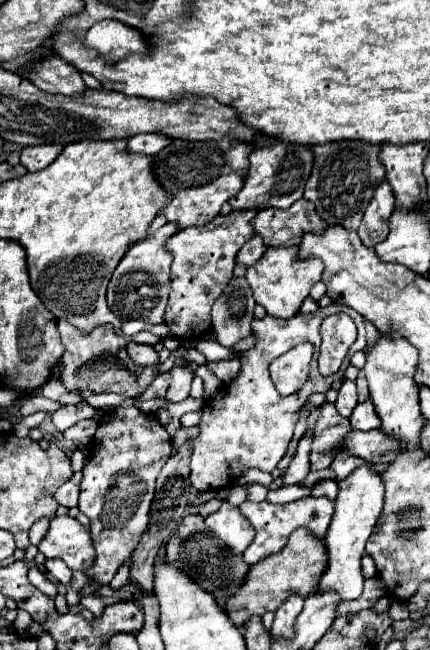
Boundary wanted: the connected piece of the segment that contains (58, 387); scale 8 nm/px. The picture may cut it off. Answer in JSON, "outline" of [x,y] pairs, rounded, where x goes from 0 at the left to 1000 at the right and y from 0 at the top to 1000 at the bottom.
{"outline":[[[119,580],[119,583],[100,592],[100,598],[91,598],[86,605],[105,608],[105,611],[114,611],[114,614],[123,614],[123,617],[137,617],[137,611],[151,605],[151,595],[133,586],[133,580]]]}

